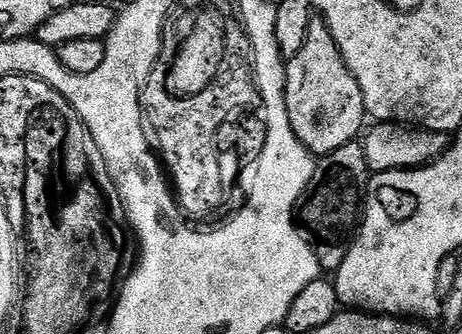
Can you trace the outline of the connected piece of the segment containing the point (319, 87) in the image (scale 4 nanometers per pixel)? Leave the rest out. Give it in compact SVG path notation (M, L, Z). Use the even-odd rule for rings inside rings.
M314 18L308 29L308 41L286 63L286 108L294 122L294 132L315 157L331 155L336 149L355 142L367 126L364 93L321 18Z

